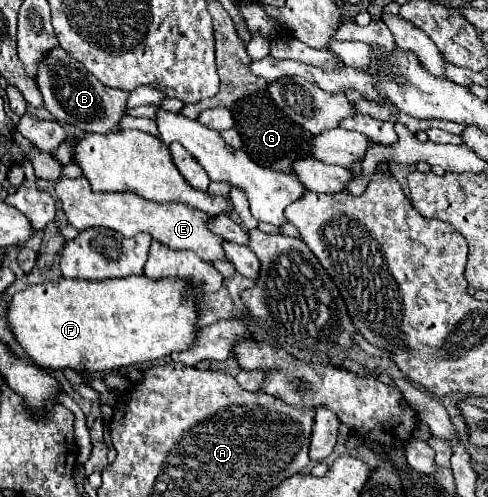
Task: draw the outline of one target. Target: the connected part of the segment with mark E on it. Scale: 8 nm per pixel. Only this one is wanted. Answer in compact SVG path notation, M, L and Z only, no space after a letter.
M86 178L58 180L56 194L62 200L62 208L66 212L68 224L72 224L78 230L86 230L92 226L104 226L104 228L116 230L128 238L138 232L146 232L154 240L158 240L160 244L164 244L172 250L196 252L198 258L208 264L212 264L214 260L228 260L222 250L224 238L210 232L210 228L208 228L208 222L212 220L212 216L208 216L200 210L194 210L186 204L180 204L180 202L178 204L176 202L158 204L158 202L146 200L132 192L92 192Z

